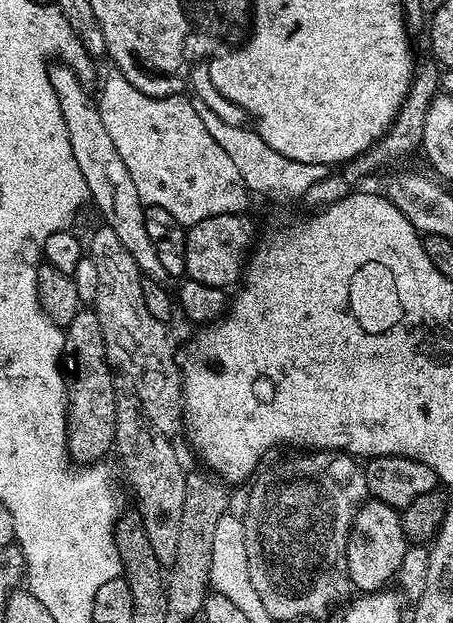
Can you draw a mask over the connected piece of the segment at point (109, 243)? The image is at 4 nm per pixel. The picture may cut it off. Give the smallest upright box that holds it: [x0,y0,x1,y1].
[89,226,184,434]

